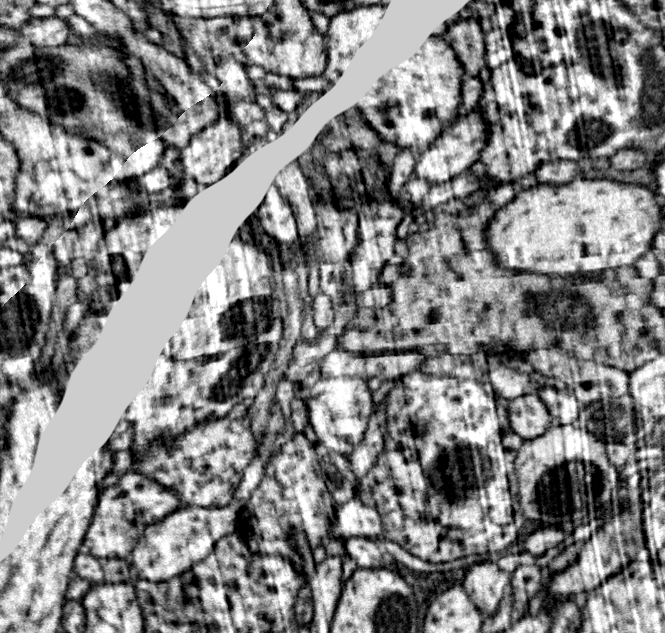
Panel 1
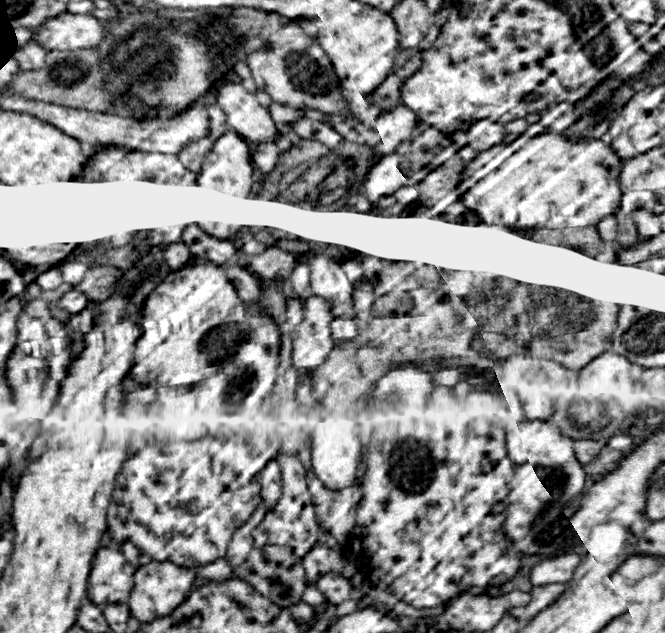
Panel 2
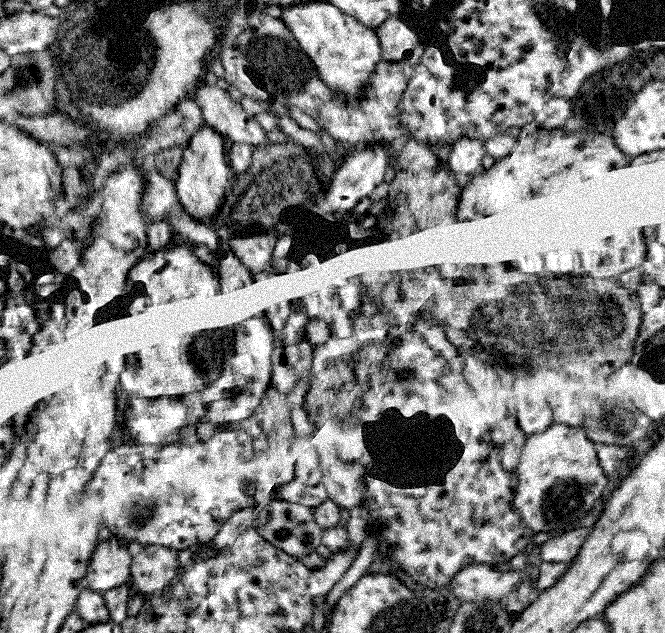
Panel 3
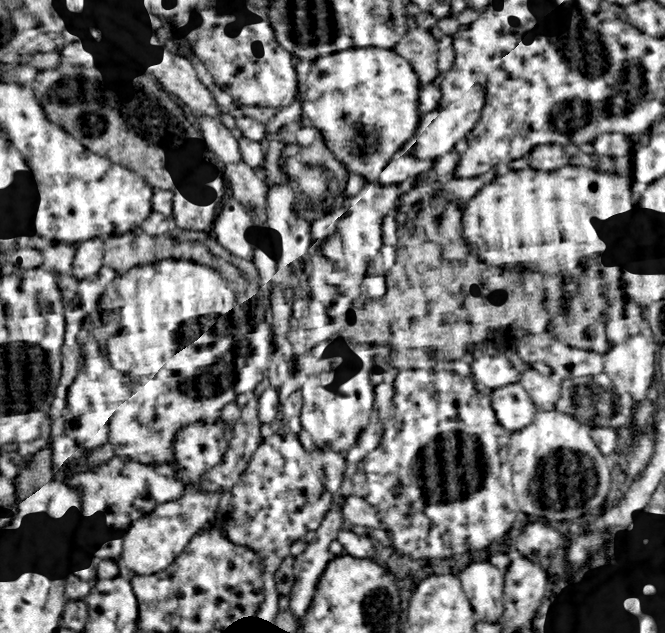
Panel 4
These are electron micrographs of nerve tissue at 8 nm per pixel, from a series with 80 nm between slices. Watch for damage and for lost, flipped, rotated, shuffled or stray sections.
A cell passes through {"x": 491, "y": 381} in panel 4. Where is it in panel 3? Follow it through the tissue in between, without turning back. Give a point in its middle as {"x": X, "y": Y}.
{"x": 484, "y": 382}

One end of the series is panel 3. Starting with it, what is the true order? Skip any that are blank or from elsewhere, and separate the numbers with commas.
3, 2, 1, 4

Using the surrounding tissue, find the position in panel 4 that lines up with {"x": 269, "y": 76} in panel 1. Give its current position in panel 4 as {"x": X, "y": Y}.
{"x": 249, "y": 109}

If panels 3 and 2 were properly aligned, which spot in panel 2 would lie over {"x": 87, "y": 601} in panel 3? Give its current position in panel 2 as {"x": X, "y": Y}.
{"x": 90, "y": 612}

